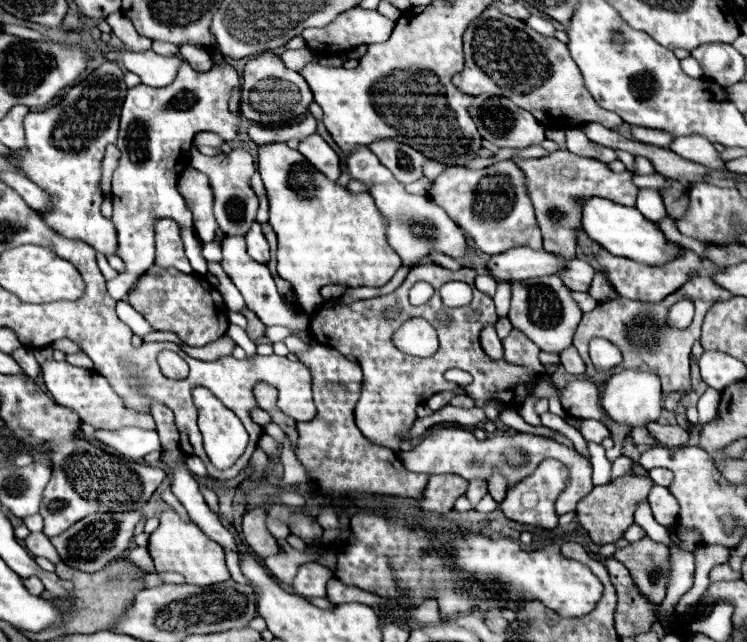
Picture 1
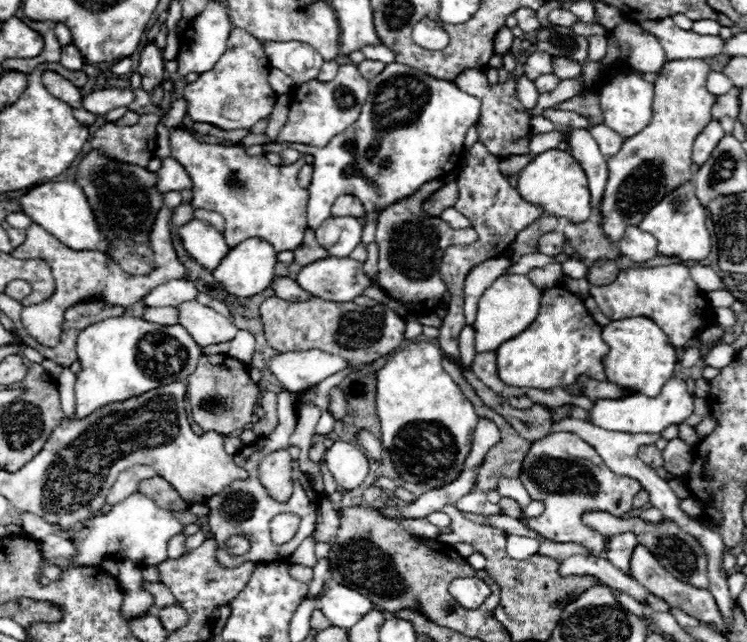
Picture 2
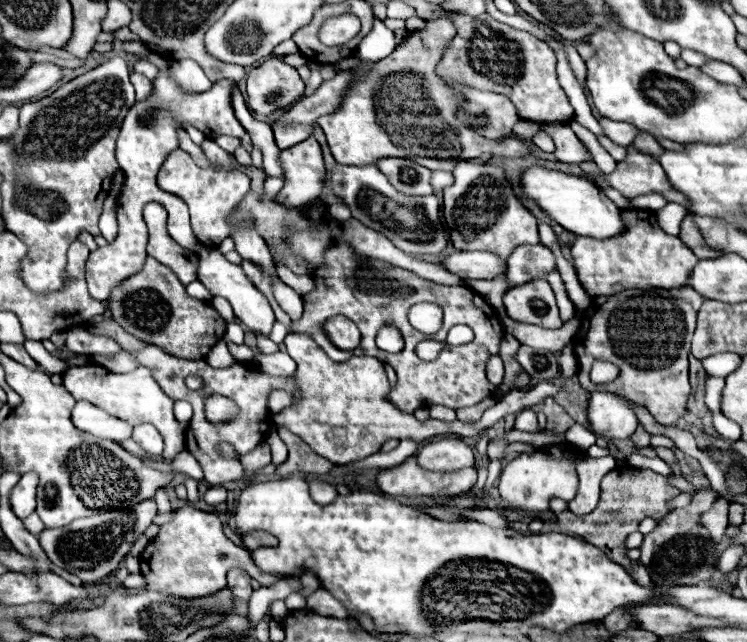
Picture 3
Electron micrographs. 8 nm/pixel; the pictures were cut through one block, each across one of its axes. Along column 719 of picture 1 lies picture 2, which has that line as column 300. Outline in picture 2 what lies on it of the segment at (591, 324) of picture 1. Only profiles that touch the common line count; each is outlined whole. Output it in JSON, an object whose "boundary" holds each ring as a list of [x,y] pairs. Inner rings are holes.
{"boundary":[[[276,278],[274,284],[272,284],[272,288],[274,288],[274,292],[276,292],[278,298],[290,300],[290,302],[302,302],[302,300],[314,298],[310,292],[302,290],[300,284],[296,280],[292,280],[292,278]]]}

